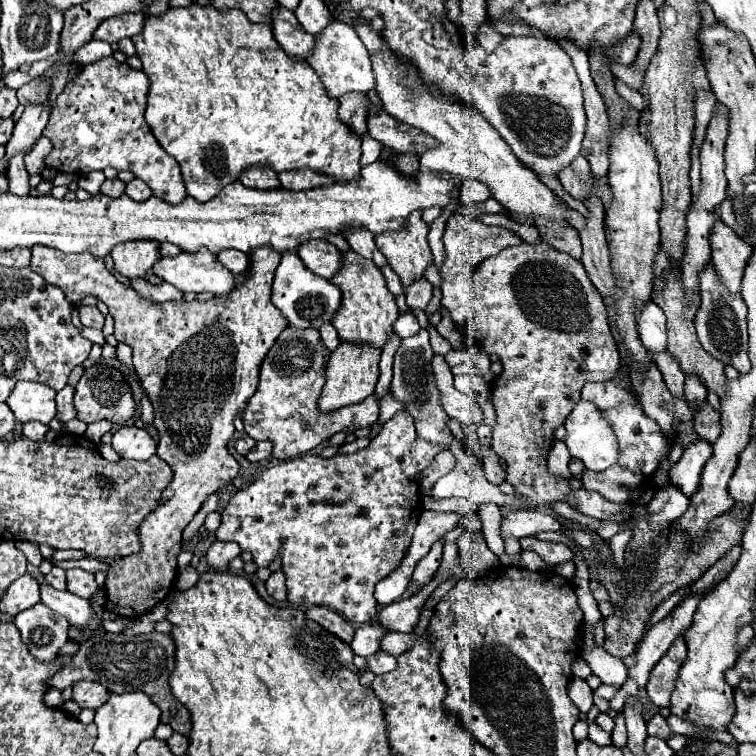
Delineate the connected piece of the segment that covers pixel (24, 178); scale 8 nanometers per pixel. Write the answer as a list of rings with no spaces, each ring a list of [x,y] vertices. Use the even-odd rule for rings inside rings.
[[[17,155],[7,169],[7,179],[9,179],[9,191],[15,195],[29,195],[31,185],[29,185],[29,173],[23,163],[23,155]]]

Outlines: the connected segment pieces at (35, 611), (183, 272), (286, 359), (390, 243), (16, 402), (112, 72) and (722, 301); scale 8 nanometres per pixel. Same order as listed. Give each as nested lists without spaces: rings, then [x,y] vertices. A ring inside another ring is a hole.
[[[37,603],[31,609],[15,615],[13,623],[21,633],[21,641],[27,645],[31,657],[49,663],[59,655],[59,649],[69,639],[69,623],[63,615],[57,615],[47,605]]]
[[[201,249],[195,253],[181,251],[175,257],[161,257],[153,265],[153,271],[155,271],[155,275],[163,277],[163,281],[175,285],[183,293],[187,293],[187,291],[205,293],[207,291],[207,293],[213,293],[215,297],[227,297],[235,289],[235,275],[227,267],[223,267],[223,263],[219,263],[215,253],[211,253],[207,249]]]
[[[287,327],[261,365],[261,381],[257,393],[247,403],[243,421],[245,431],[255,441],[273,441],[273,457],[279,461],[299,457],[305,451],[317,447],[323,439],[347,427],[373,425],[379,417],[379,403],[373,395],[363,403],[343,407],[328,415],[317,411],[315,399],[325,385],[325,363],[327,349],[323,347],[319,331]]]
[[[417,211],[411,215],[411,223],[407,223],[403,231],[389,231],[375,237],[377,247],[387,257],[389,267],[399,275],[403,287],[421,279],[425,269],[433,263],[427,233],[429,225]]]
[[[25,381],[15,385],[15,391],[9,395],[7,405],[11,407],[17,421],[21,423],[27,423],[27,421],[49,423],[57,415],[55,395],[57,391],[47,385]]]
[[[113,57],[85,65],[79,77],[57,97],[51,111],[45,137],[51,139],[53,151],[45,159],[45,165],[73,175],[103,171],[107,167],[131,171],[151,187],[155,197],[173,205],[181,203],[187,191],[179,163],[157,143],[143,117],[149,87],[151,83],[143,71],[131,69]]]
[[[713,265],[703,269],[703,275],[699,275],[701,287],[699,287],[699,297],[701,297],[701,305],[695,317],[695,325],[697,325],[697,337],[699,343],[703,345],[703,349],[719,359],[725,365],[735,367],[739,373],[749,373],[751,371],[751,363],[749,363],[749,355],[747,355],[747,307],[741,299],[741,295],[727,295],[727,291],[723,291],[723,285],[719,283],[719,277],[715,275]]]

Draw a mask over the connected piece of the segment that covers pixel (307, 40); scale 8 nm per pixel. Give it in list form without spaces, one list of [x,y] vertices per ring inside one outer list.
[[[279,7],[279,11],[275,11],[273,35],[277,43],[287,51],[287,55],[303,61],[307,61],[309,55],[313,55],[317,37],[305,33],[301,23],[295,19],[295,13],[285,7]]]

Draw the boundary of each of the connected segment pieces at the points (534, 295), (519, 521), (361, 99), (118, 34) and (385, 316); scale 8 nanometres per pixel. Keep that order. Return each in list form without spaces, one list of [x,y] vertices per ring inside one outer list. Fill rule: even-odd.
[[[547,241],[521,243],[505,247],[499,255],[487,257],[473,271],[475,313],[469,319],[469,345],[481,347],[487,355],[495,353],[503,365],[503,373],[491,383],[491,401],[497,421],[493,425],[491,449],[507,465],[507,481],[533,507],[565,501],[569,483],[547,471],[547,453],[553,443],[553,431],[565,423],[567,415],[579,401],[581,389],[589,381],[607,381],[619,369],[621,357],[607,323],[607,309],[601,293],[589,281],[581,261],[567,253],[559,253]]]
[[[517,509],[517,511],[503,515],[501,537],[523,539],[523,537],[533,537],[543,531],[559,531],[559,527],[561,525],[553,515],[545,515],[535,509]]]
[[[347,93],[341,97],[339,117],[343,123],[351,125],[351,129],[357,135],[363,135],[367,131],[367,113],[369,113],[369,97],[367,93]]]
[[[137,11],[137,13],[121,13],[115,17],[105,19],[93,33],[93,39],[101,39],[107,43],[115,43],[121,41],[125,37],[133,37],[137,33],[143,31],[145,25],[145,11]]]
[[[353,251],[343,253],[343,269],[335,273],[331,283],[335,283],[343,291],[343,303],[335,315],[333,327],[339,333],[339,339],[345,343],[355,343],[355,345],[371,345],[375,349],[383,349],[393,331],[393,323],[399,317],[399,309],[395,305],[395,297],[385,285],[383,273],[379,267],[361,255],[355,255]]]

